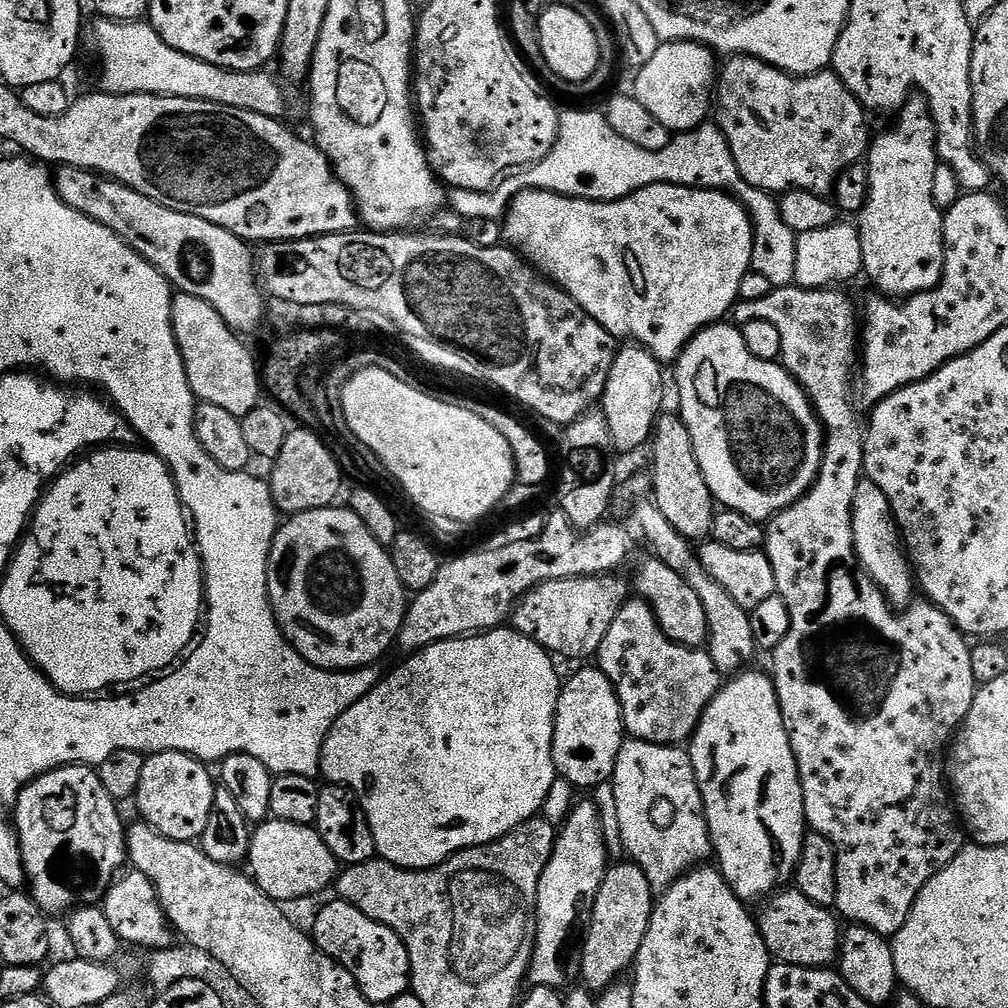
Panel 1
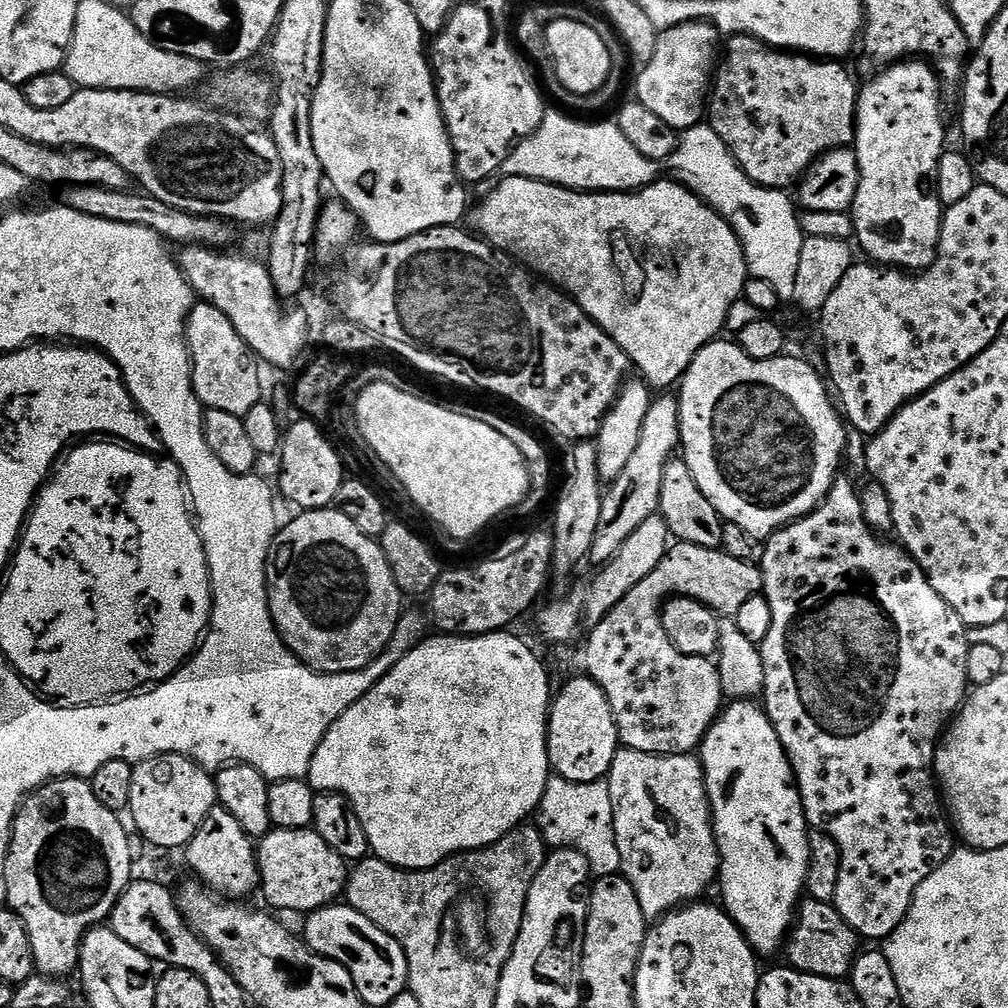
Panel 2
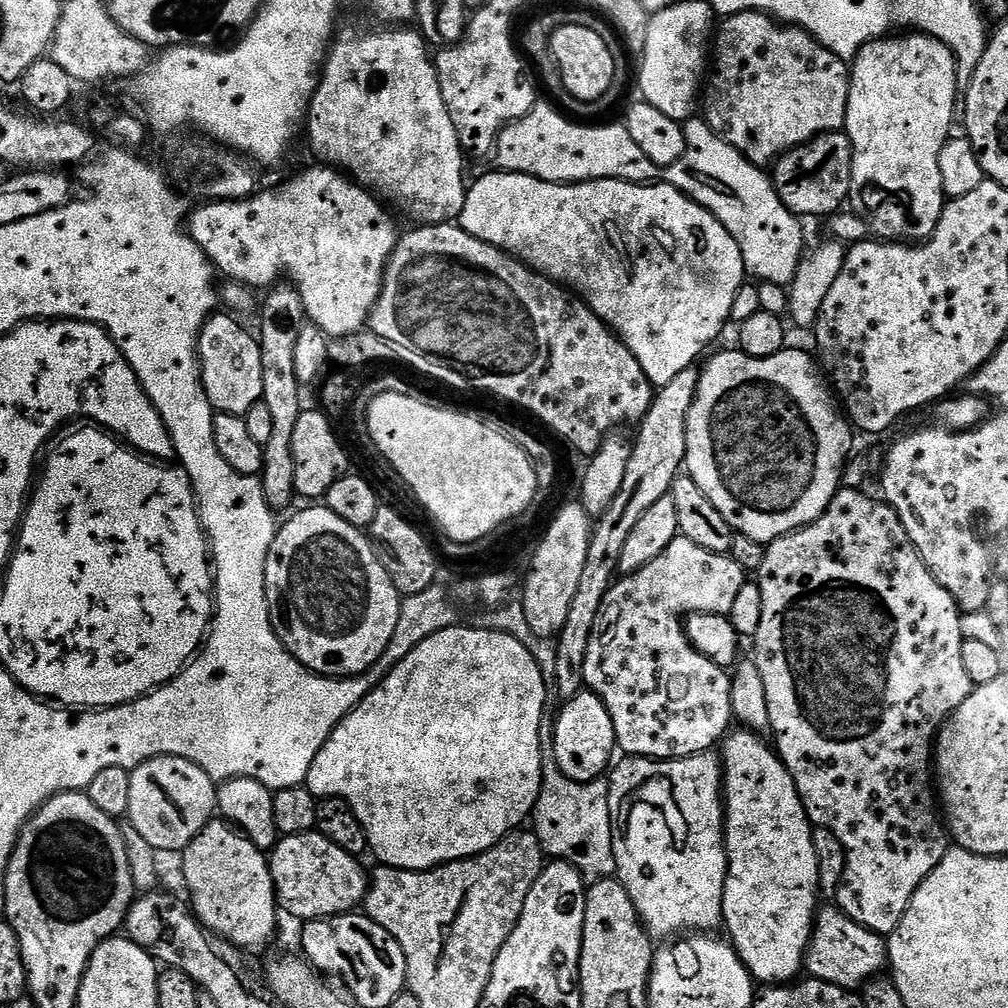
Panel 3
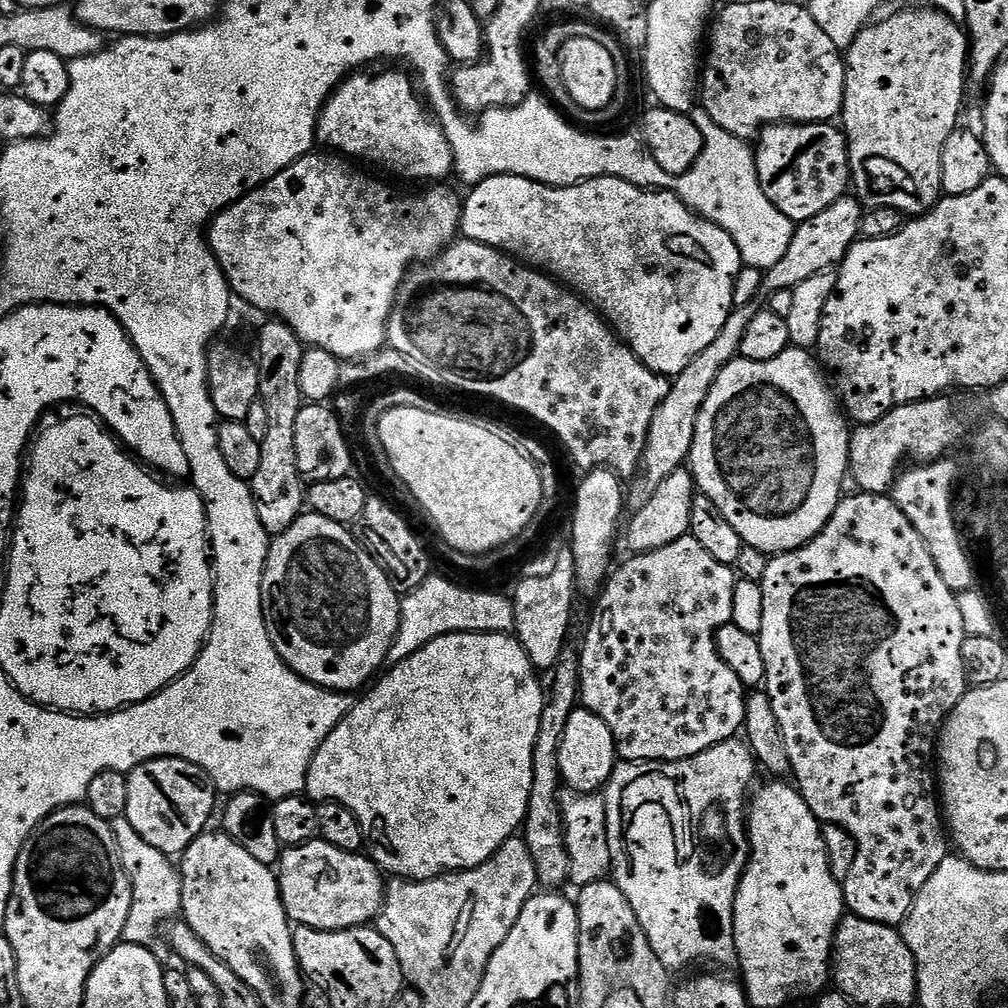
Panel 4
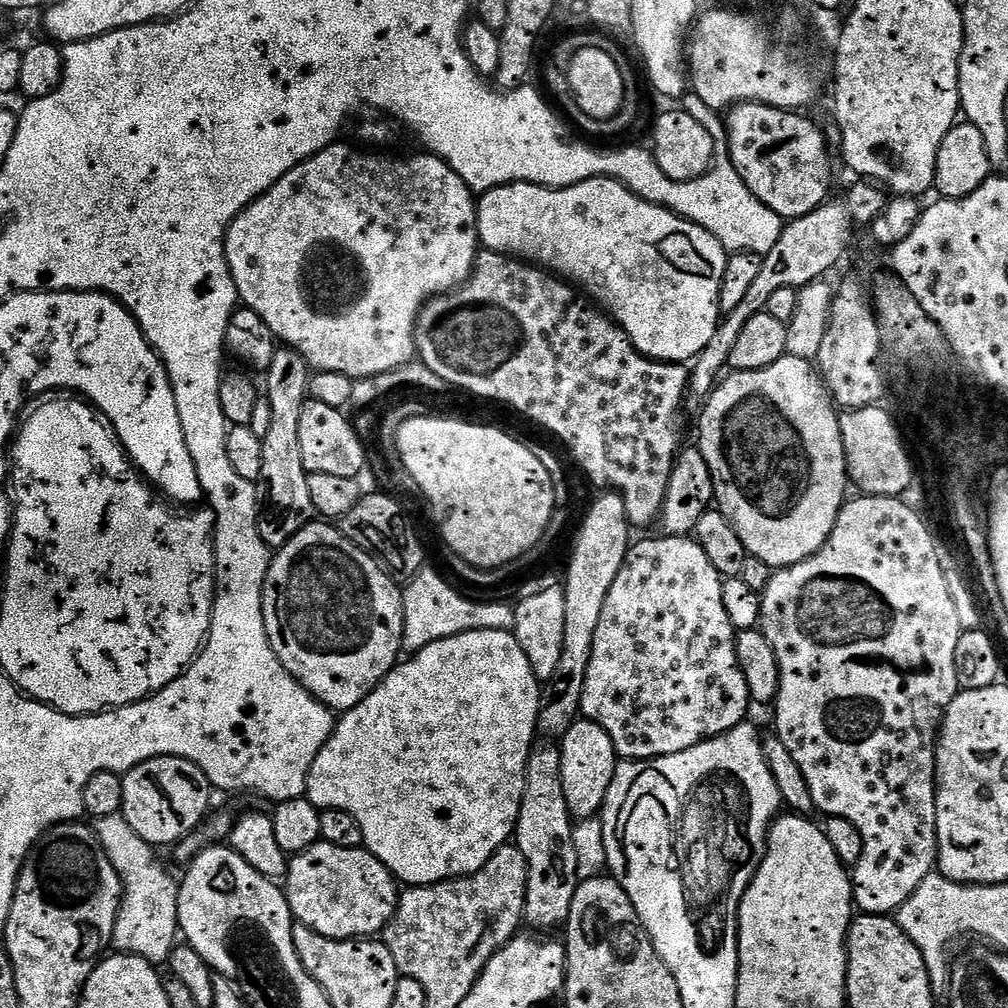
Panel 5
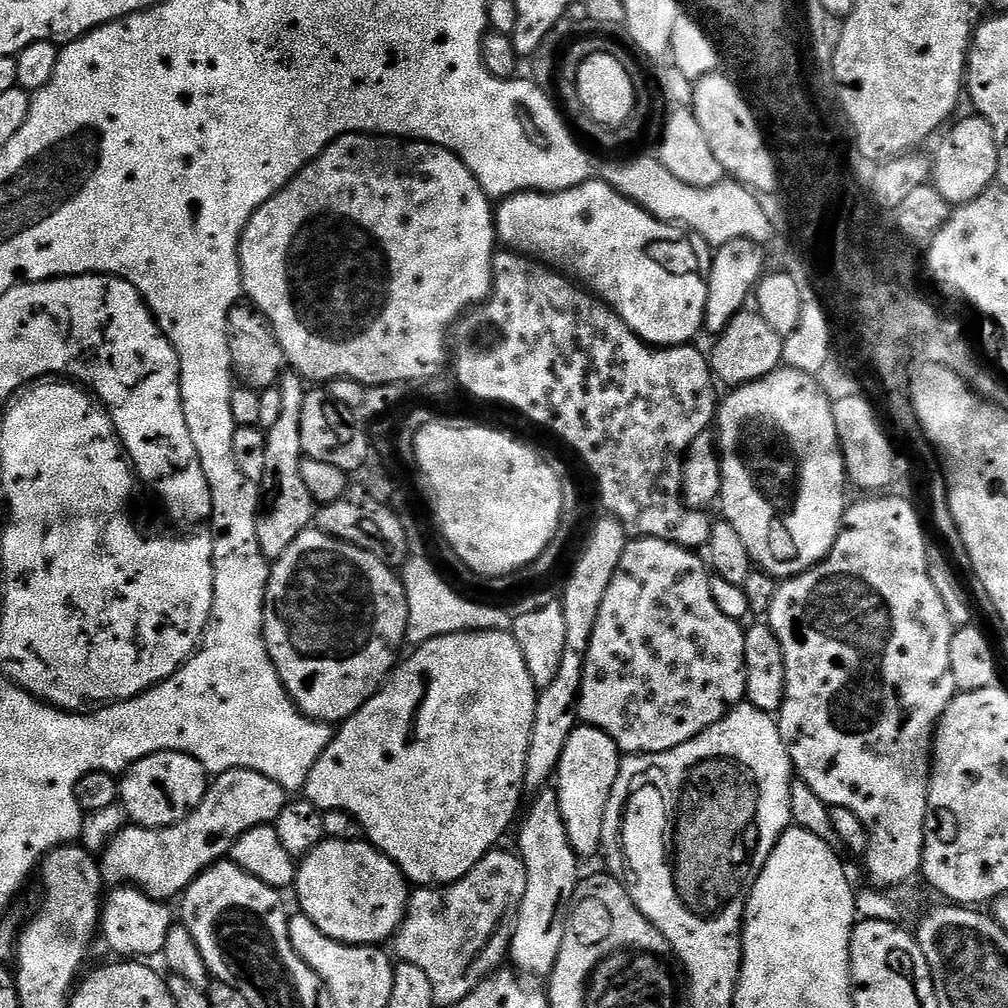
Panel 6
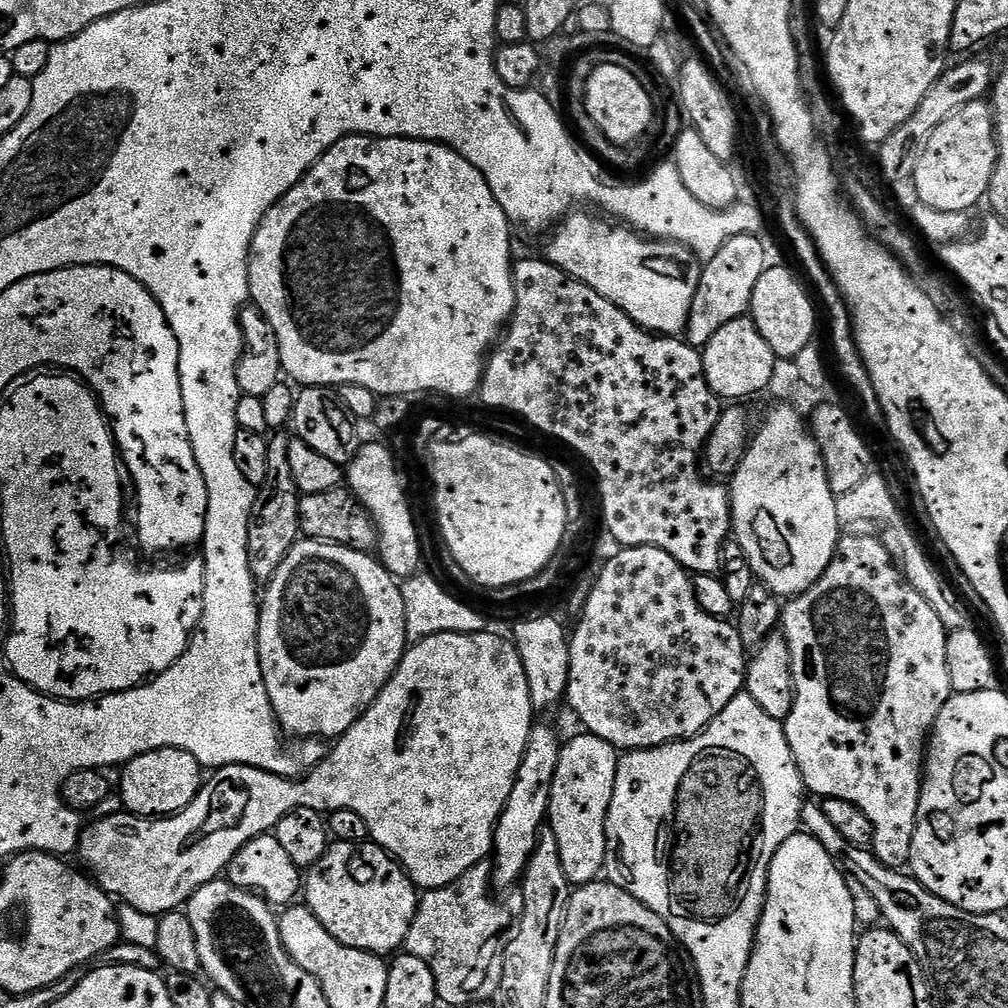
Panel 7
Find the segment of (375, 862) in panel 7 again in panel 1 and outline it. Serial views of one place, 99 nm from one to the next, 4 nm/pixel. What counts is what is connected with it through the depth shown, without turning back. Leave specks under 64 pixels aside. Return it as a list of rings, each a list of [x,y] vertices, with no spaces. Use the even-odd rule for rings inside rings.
[[[267,819],[255,825],[246,857],[247,871],[271,900],[304,900],[333,887],[338,875],[338,862],[315,827],[294,822]]]

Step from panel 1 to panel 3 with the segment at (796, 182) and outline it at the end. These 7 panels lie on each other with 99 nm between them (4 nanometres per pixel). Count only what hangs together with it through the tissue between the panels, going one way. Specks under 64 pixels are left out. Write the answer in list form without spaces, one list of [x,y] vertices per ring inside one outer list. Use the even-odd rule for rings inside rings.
[[[739,12],[733,16],[721,19],[714,32],[714,55],[710,60],[710,75],[702,92],[702,117],[707,127],[714,130],[734,150],[741,152],[752,164],[767,169],[775,165],[777,160],[788,152],[811,142],[816,136],[824,133],[839,133],[844,126],[846,106],[848,105],[848,82],[850,68],[845,61],[837,58],[826,46],[818,43],[815,36],[805,32],[803,28],[781,24],[763,12]]]

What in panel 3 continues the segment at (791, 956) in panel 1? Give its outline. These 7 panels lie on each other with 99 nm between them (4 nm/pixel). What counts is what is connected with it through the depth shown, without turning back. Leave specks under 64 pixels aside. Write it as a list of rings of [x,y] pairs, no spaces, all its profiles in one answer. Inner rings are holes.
[[[821,907],[816,913],[816,924],[812,927],[812,940],[808,944],[808,954],[804,957],[807,975],[814,980],[830,982],[849,990],[863,989],[864,985],[877,979],[880,972],[889,967],[888,946],[885,937],[871,932],[858,922],[854,922],[839,907]]]

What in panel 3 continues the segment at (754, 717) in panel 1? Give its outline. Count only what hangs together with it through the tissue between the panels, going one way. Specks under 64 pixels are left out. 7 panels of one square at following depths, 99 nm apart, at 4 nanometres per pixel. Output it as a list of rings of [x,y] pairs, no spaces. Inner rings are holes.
[[[733,731],[722,744],[724,845],[728,851],[722,924],[725,929],[728,927],[727,939],[753,981],[764,986],[779,986],[795,981],[805,971],[804,957],[808,954],[819,900],[822,900],[818,854],[812,837],[814,825],[808,819],[802,798],[794,786],[794,778],[790,778],[790,770],[786,770],[780,761],[775,747],[763,735],[739,731]]]

